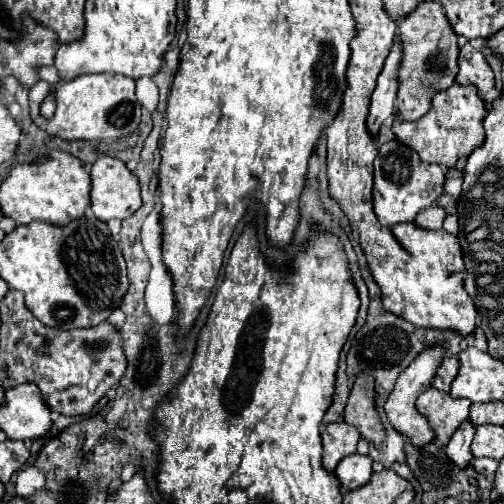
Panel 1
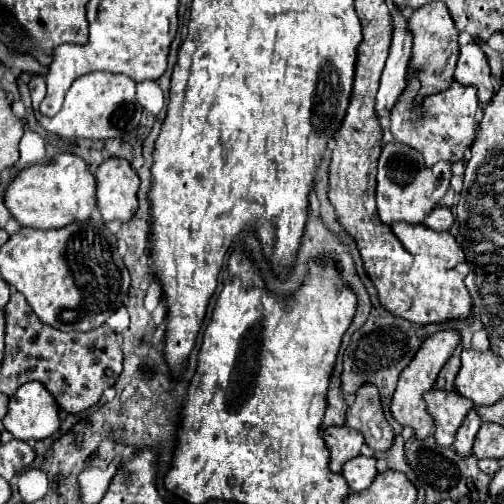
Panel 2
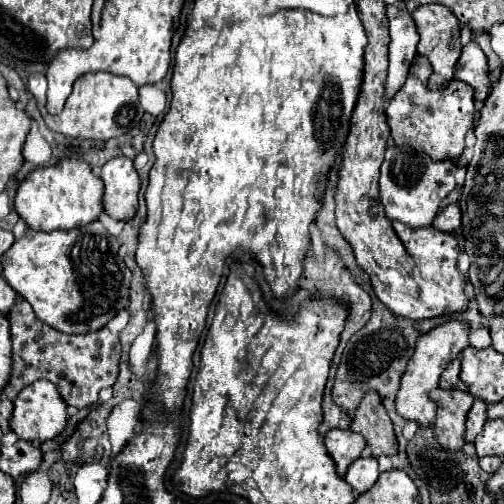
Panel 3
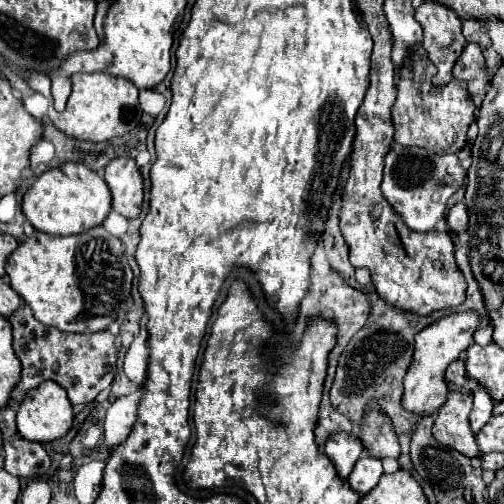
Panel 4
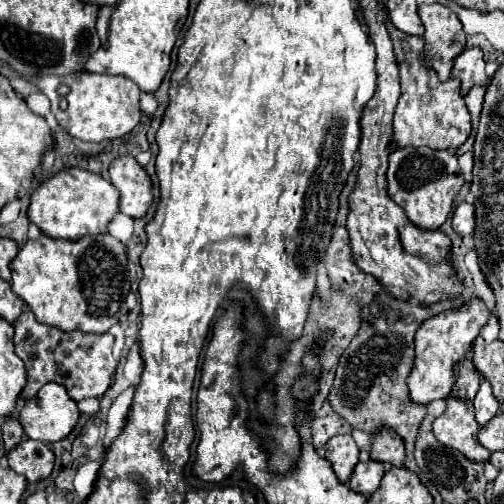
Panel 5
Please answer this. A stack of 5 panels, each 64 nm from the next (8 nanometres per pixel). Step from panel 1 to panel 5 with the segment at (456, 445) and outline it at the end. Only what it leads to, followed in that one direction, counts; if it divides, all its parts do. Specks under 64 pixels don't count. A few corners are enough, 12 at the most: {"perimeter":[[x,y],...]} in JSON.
{"perimeter":[[482,380],[474,398],[478,426],[498,414],[492,386]]}

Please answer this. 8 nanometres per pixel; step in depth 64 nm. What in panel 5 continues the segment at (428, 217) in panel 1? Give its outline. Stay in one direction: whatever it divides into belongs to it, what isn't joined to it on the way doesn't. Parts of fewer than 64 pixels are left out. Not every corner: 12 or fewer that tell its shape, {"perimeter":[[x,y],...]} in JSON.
{"perimeter":[[470,202],[456,206],[452,228],[460,236],[474,232],[474,208]]}

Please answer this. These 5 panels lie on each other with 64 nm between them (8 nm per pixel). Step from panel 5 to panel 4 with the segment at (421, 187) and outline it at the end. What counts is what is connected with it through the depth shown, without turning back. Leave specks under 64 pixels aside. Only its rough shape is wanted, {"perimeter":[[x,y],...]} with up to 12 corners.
{"perimeter":[[394,146],[382,194],[404,224],[434,230],[466,172],[456,154]]}

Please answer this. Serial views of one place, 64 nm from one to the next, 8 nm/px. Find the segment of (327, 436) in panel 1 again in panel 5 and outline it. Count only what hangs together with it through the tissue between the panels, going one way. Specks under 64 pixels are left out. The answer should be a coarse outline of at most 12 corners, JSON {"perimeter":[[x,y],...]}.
{"perimeter":[[350,434],[334,436],[326,444],[340,482],[348,482],[358,464],[358,446]]}

